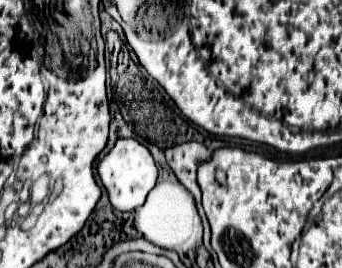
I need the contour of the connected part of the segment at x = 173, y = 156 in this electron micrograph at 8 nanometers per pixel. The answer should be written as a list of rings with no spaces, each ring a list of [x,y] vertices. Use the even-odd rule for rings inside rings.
[[[197,141],[181,143],[181,145],[171,147],[171,149],[165,151],[167,165],[173,169],[177,179],[195,197],[205,227],[209,227],[209,225],[207,225],[207,219],[205,219],[205,215],[201,211],[201,191],[199,191],[199,185],[197,185],[197,169],[199,169],[199,163],[205,163],[207,159],[211,159],[211,155],[213,155],[213,151],[209,151],[205,145],[201,145]]]

